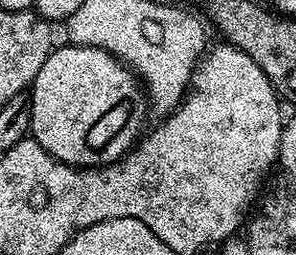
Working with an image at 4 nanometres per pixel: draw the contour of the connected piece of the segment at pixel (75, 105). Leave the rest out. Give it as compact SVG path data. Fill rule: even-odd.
M73 43L51 48L48 59L44 59L44 67L40 67L28 92L32 107L29 136L36 143L40 143L40 147L44 147L48 155L52 155L57 161L63 161L66 165L112 165L133 150L143 132L142 120L146 117L146 109L148 110L143 86L134 70L129 65L122 64L107 49Z

